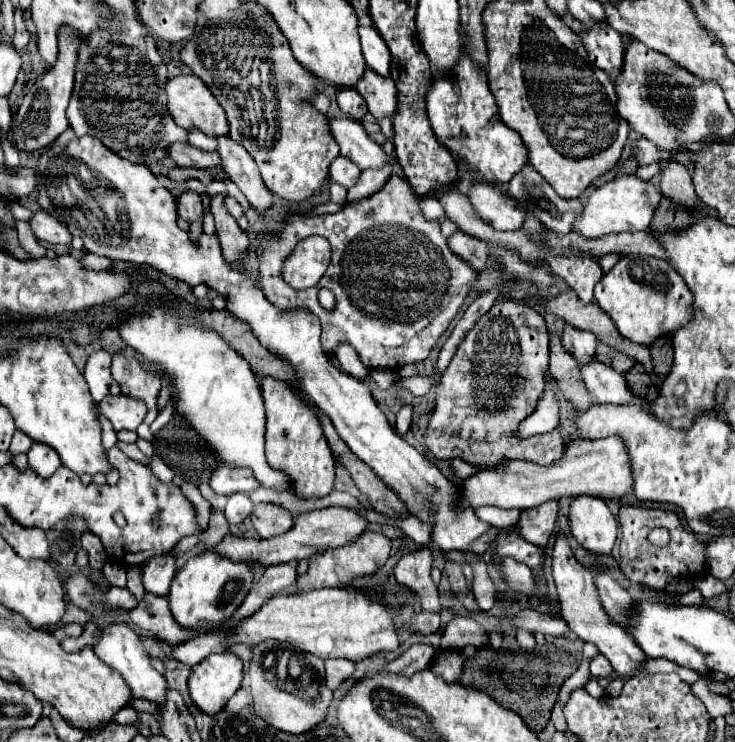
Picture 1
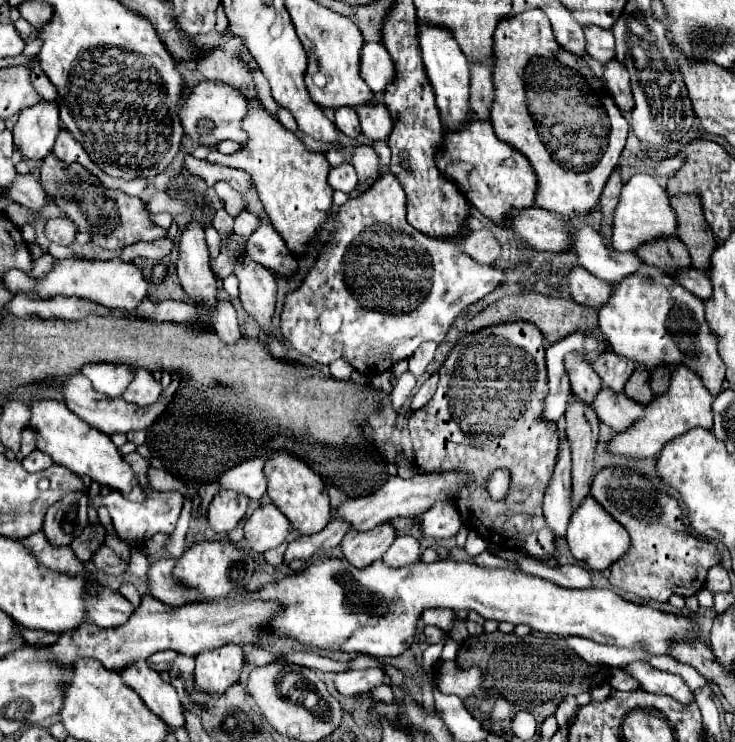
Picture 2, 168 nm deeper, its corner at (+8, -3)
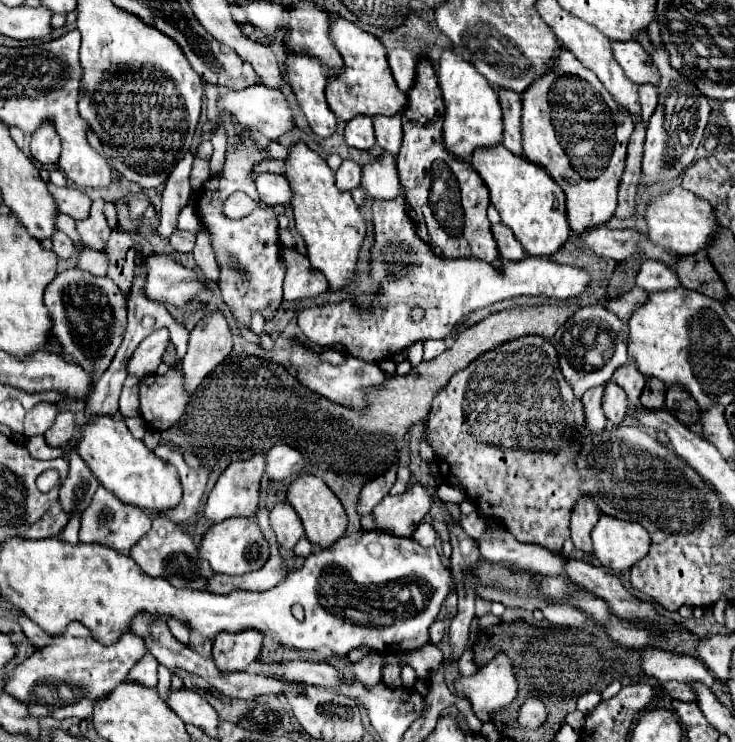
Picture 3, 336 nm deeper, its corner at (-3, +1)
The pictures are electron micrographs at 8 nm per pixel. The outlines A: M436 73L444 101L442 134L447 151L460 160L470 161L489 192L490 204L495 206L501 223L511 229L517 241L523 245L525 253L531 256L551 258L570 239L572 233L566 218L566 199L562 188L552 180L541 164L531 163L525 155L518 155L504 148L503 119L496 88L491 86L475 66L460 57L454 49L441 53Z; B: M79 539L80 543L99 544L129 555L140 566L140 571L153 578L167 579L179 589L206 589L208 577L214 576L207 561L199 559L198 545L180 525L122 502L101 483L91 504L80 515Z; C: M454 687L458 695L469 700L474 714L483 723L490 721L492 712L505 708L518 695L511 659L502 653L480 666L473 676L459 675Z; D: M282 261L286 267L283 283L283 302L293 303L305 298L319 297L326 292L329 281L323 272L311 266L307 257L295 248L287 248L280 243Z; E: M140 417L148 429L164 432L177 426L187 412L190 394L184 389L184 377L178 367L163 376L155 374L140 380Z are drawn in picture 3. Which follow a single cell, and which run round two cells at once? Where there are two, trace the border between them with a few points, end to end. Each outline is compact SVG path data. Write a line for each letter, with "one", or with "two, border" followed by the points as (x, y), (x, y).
A: two, border (501, 143), (499, 142), (493, 146), (479, 146), (470, 155), (470, 160)
B: two, border (152, 516), (149, 529), (128, 550), (128, 554)
C: one
D: one
E: one

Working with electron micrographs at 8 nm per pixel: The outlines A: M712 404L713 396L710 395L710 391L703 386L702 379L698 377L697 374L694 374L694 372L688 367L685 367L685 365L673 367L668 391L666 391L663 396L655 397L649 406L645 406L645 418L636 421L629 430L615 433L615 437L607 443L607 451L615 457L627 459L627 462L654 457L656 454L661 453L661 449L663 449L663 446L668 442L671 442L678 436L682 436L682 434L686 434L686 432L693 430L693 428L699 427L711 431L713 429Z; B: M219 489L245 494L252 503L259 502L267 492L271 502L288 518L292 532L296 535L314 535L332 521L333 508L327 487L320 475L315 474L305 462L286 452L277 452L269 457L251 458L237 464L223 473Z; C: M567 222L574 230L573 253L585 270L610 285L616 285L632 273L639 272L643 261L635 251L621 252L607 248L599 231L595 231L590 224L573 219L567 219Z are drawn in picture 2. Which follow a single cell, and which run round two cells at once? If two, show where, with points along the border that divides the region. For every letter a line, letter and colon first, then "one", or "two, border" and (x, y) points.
A: one
B: two, border (267, 457), (264, 464), (267, 491)
C: one

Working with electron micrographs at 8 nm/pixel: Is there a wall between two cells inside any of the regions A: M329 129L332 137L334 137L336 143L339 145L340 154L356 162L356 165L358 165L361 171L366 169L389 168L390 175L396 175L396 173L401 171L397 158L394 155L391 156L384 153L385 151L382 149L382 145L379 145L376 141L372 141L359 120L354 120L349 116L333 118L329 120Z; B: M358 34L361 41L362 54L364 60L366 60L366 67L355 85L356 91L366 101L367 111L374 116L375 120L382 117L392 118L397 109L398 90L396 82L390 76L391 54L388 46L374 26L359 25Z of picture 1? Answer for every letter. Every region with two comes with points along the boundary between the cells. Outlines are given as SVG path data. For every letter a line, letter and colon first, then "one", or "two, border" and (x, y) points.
A: one
B: two, border (366, 66), (369, 66), (382, 76), (389, 76)

